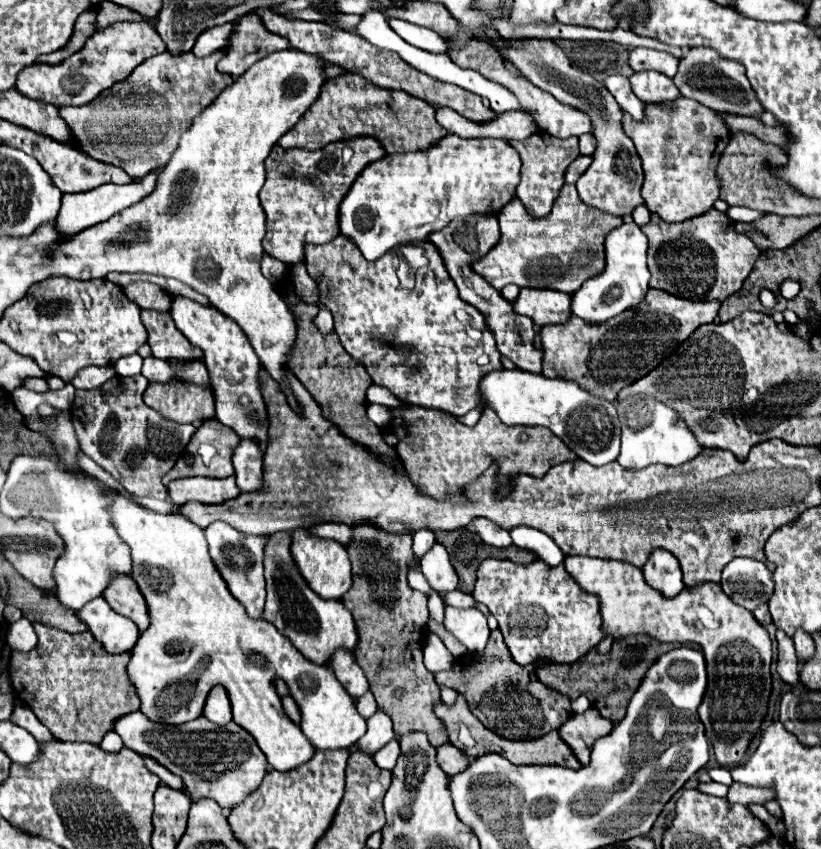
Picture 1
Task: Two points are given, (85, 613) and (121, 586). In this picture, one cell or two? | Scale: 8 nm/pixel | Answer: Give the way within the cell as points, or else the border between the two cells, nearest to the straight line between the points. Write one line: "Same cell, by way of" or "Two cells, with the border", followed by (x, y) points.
Two cells, with the border (103, 598), (116, 613), (120, 613), (120, 615), (124, 615), (124, 617), (132, 620), (141, 634)

